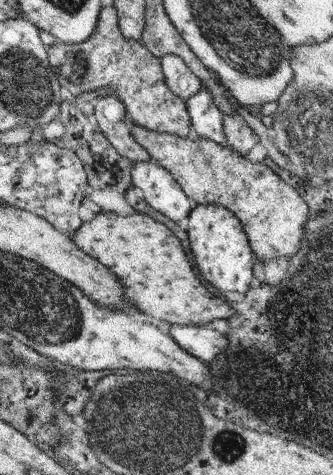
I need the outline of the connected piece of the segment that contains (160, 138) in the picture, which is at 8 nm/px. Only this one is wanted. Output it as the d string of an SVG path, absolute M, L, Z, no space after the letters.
M129 124L129 128L131 136L160 167L163 167L173 177L185 196L193 199L196 204L209 203L222 206L237 217L243 227L243 232L246 234L255 261L263 262L267 258L295 254L295 250L299 246L303 222L307 220L307 204L299 198L299 194L291 186L287 186L264 162L250 162L227 144L220 145L209 139L197 137L196 140L190 140L175 134L153 132L135 124Z

